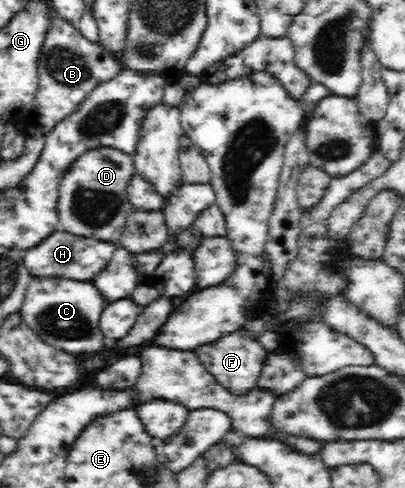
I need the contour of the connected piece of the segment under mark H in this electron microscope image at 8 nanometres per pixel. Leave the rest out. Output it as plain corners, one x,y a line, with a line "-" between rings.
63,230
51,233
43,242
24,252
24,263
35,278
58,278
59,276
71,280
91,281
93,275
105,268
117,243
94,240
87,236
75,236
74,233

